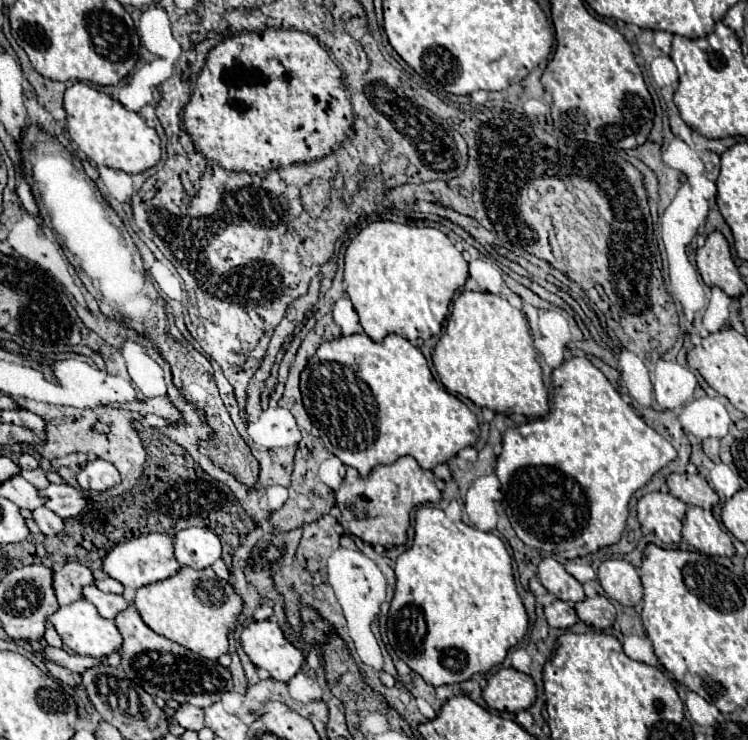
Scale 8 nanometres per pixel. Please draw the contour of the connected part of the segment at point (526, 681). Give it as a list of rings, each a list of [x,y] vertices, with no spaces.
[[[504,667],[488,679],[482,697],[488,707],[496,711],[518,713],[522,709],[532,707],[536,701],[534,679],[512,667]]]

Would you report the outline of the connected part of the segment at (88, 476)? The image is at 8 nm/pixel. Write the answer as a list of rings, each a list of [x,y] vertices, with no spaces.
[[[94,459],[80,467],[78,483],[86,491],[106,491],[120,483],[120,473],[112,463],[104,459]]]

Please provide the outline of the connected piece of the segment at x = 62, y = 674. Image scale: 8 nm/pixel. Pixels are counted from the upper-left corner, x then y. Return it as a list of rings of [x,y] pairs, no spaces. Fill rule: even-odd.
[[[46,661],[46,667],[48,667],[48,671],[50,671],[58,681],[62,681],[62,683],[66,683],[66,685],[70,685],[70,687],[76,685],[76,679],[74,679],[74,673],[72,673],[72,671],[60,667],[60,665],[54,663],[54,661]]]

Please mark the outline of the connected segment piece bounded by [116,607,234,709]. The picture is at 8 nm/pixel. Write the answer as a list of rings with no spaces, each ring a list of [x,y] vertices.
[[[132,607],[116,617],[116,627],[120,629],[124,643],[122,643],[122,669],[126,671],[128,679],[140,685],[146,693],[160,697],[164,701],[178,701],[190,703],[196,707],[208,707],[220,701],[222,693],[232,691],[232,675],[226,667],[218,661],[210,661],[158,633],[154,633],[140,617],[140,613]]]

